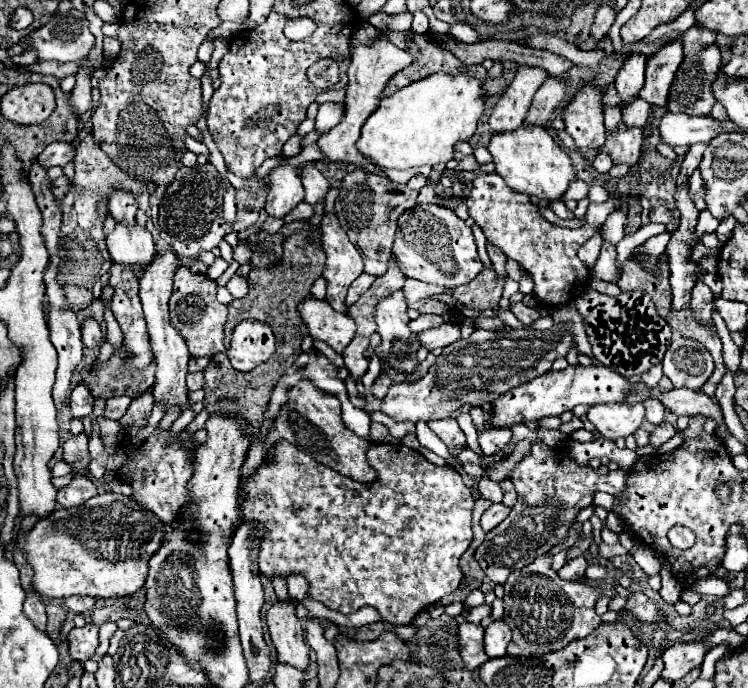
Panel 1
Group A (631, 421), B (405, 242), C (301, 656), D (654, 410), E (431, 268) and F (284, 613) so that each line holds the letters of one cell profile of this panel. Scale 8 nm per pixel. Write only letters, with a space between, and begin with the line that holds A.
A
B E
C F
D

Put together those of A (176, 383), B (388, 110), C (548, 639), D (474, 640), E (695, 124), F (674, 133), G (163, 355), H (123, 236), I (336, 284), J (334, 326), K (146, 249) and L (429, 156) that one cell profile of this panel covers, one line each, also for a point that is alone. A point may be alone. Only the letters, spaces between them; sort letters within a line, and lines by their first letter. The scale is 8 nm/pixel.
A G
B L
C
D
E F
H K
I
J

